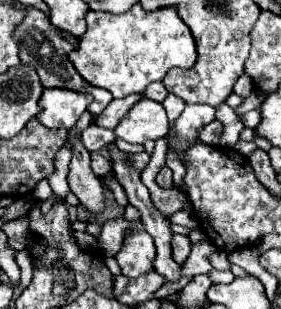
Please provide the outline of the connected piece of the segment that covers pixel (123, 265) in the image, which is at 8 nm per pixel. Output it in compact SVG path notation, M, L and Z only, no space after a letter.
M132 232L124 238L122 250L116 254L120 270L128 278L138 278L154 270L154 240L146 232Z

